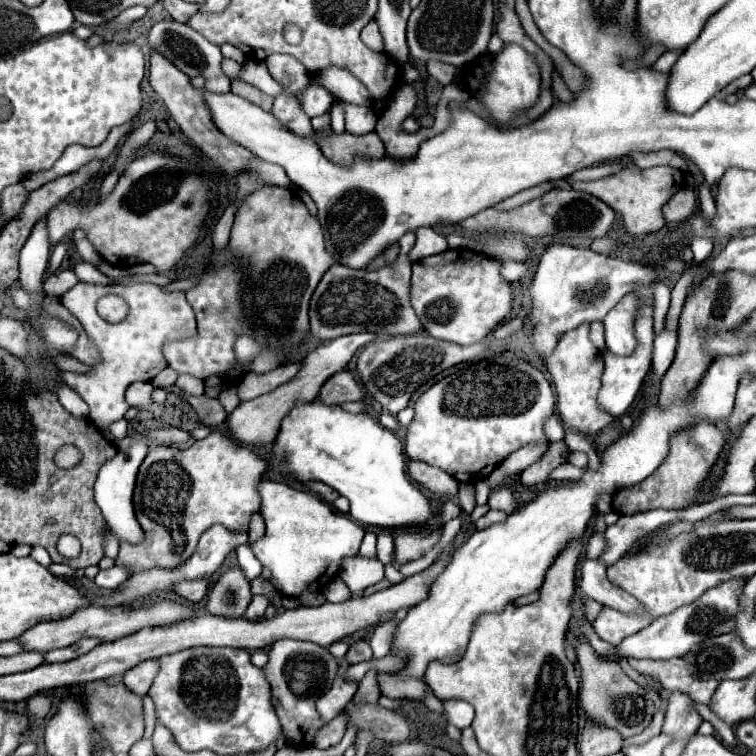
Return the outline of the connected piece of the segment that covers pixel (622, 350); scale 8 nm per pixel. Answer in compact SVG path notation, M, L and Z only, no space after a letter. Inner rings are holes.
M627 294L623 300L605 316L605 342L607 348L617 356L627 356L635 350L637 340L633 334L633 318L637 310L637 296Z

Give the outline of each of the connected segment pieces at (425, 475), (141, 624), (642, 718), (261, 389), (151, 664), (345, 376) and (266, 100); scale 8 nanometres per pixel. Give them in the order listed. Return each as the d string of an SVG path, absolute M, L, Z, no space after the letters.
M411 460L409 462L409 474L411 474L413 480L417 480L419 484L423 484L431 492L447 494L447 496L455 496L457 494L457 480L453 480L453 476L449 476L441 468L429 466L425 462Z
M157 600L149 606L141 608L131 608L131 606L117 606L117 608L101 608L101 606L85 606L73 612L73 616L61 618L61 620L51 620L51 622L41 622L35 628L29 628L19 640L27 646L25 650L39 650L39 652L49 652L55 648L65 648L75 644L81 638L97 638L101 642L109 640L119 640L121 636L131 636L133 632L139 632L141 628L165 628L169 624L179 624L181 620L189 620L193 616L199 616L195 608L189 608L185 604L173 602L173 600Z
M573 632L567 634L569 644L573 646L579 666L581 666L581 706L585 710L585 714L595 720L601 722L609 728L615 728L623 738L641 734L653 718L653 698L647 690L643 690L639 684L635 684L615 660L601 660L601 656L595 654L595 650L591 648L591 644L581 644L577 640L577 636Z
M295 360L295 362L289 362L269 374L263 374L263 376L257 376L257 374L245 374L239 382L237 382L237 396L241 402L245 400L253 400L261 394L267 394L271 390L275 390L277 386L293 380L297 376L297 372L301 370L301 364L303 360Z
M145 660L145 662L137 664L135 668L131 668L129 672L125 672L123 684L131 692L135 692L139 696L145 696L151 688L151 682L153 682L155 674L157 674L157 660Z
M339 372L331 376L323 388L321 388L321 398L325 404L345 404L345 402L355 402L363 400L363 390L351 376L351 372Z
M241 80L231 82L231 92L249 100L249 102L253 102L253 104L257 104L259 108L265 108L265 112L271 112L271 108L273 108L273 98L271 96L265 96L265 92L261 92L259 88L255 88L251 84L245 84Z

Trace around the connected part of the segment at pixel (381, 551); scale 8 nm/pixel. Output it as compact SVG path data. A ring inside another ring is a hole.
M387 530L377 534L377 558L383 564L389 564L391 558L393 558L393 538L391 538L391 534Z

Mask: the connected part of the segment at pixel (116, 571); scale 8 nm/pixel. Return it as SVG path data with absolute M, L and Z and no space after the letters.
M113 566L109 570L99 570L99 574L95 576L95 584L99 588L109 588L109 590L115 590L119 588L125 580L127 580L127 570L119 568L119 566Z

